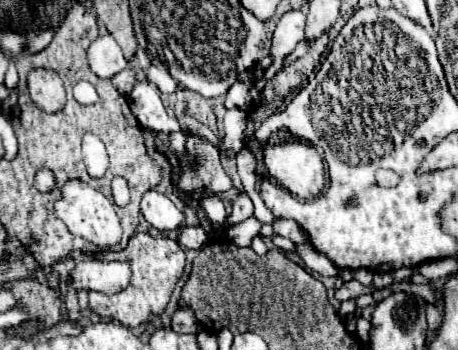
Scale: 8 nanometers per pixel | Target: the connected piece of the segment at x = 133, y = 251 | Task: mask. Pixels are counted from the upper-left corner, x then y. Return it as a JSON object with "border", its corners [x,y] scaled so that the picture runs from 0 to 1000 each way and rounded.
{"border":[[[321,663],[317,669],[295,669],[277,709],[264,720],[229,720],[229,743],[273,743],[286,754],[290,794],[277,829],[251,840],[251,846],[229,846],[210,831],[192,834],[194,880],[216,897],[221,909],[238,914],[260,914],[269,931],[303,931],[325,914],[325,897],[352,897],[373,851],[373,834],[386,811],[386,800],[400,783],[404,766],[404,720],[391,703],[386,686],[373,686],[365,674],[334,680]]]}

